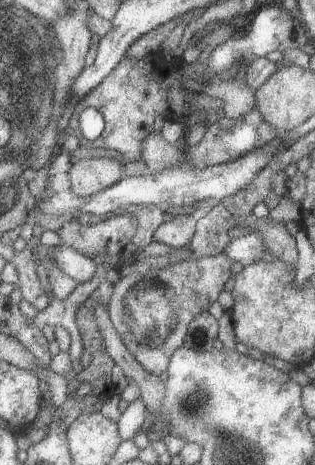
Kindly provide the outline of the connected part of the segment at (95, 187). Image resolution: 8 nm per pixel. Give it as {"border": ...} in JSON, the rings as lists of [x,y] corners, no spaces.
{"border":[[[111,157],[79,159],[73,163],[68,174],[70,190],[80,197],[101,192],[124,176],[120,162]]]}

